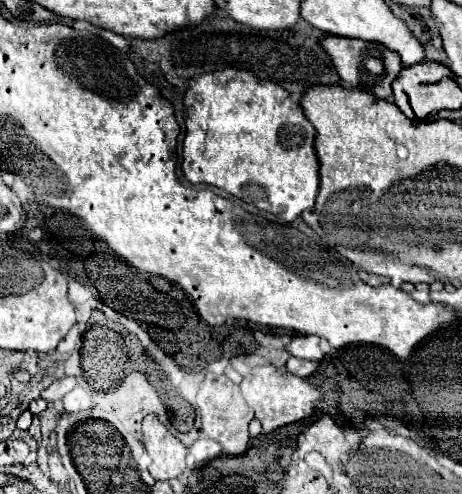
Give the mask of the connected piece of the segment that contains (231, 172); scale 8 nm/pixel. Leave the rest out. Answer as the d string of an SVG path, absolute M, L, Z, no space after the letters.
M228 67L192 79L184 105L186 137L182 145L182 171L188 181L220 187L230 195L244 199L262 211L274 213L288 223L294 221L302 211L314 207L320 189L320 165L314 149L316 131L306 119L302 107L292 101L284 87L270 80L262 80L251 71Z

